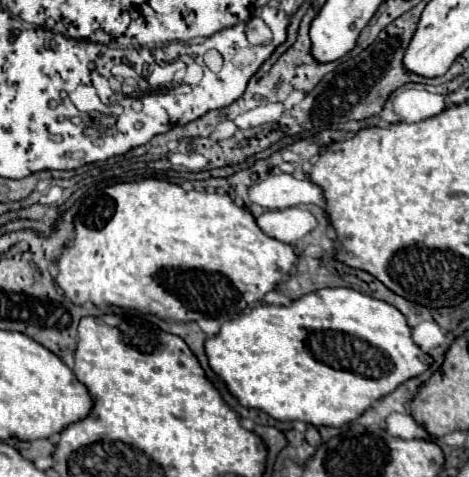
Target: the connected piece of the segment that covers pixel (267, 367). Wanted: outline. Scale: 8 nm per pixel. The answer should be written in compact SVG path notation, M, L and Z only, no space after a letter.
M335 287L335 289L319 289L315 293L307 293L295 301L291 301L291 305L259 305L253 307L249 313L241 313L237 319L229 319L221 325L219 333L215 337L209 337L205 341L205 355L209 361L209 367L215 371L215 375L219 379L225 381L229 393L243 405L243 407L255 407L265 411L267 415L271 415L277 421L303 421L303 423L311 423L315 427L327 425L327 427L341 427L353 419L357 419L365 409L369 409L375 401L379 401L381 397L389 395L397 385L401 385L403 381L421 375L429 365L431 365L431 357L427 353L423 353L411 339L411 327L407 325L407 319L403 317L403 313L399 309L395 309L393 305L373 299L369 295L363 295L355 289L347 289L347 287Z

